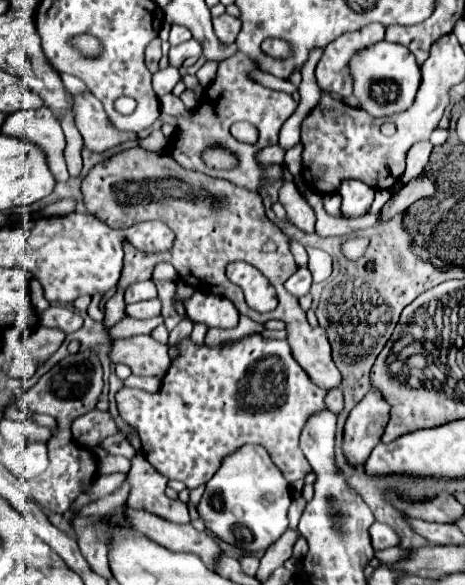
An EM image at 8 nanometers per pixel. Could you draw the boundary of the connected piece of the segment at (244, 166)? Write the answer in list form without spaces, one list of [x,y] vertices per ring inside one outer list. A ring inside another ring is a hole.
[[[238,51],[238,55],[226,59],[224,63],[220,63],[218,69],[218,77],[216,81],[206,89],[204,93],[204,101],[198,109],[190,111],[188,117],[180,117],[178,125],[178,139],[174,141],[174,149],[172,149],[172,157],[182,163],[182,167],[192,169],[192,171],[202,171],[210,177],[218,177],[218,179],[228,179],[240,187],[246,187],[250,191],[256,191],[260,187],[260,181],[274,181],[282,177],[282,169],[280,167],[268,167],[268,169],[260,169],[254,155],[258,149],[262,149],[264,145],[276,145],[278,143],[278,133],[280,127],[284,125],[284,121],[296,111],[296,103],[292,99],[292,95],[282,93],[282,91],[272,91],[266,89],[258,83],[254,83],[248,73],[254,71],[256,65]],[[236,121],[248,121],[252,123],[258,131],[260,131],[260,139],[256,145],[248,145],[248,143],[240,143],[230,135],[230,125]],[[206,147],[226,147],[226,151],[238,155],[238,167],[232,169],[212,169],[202,161],[202,151],[206,151]]]

